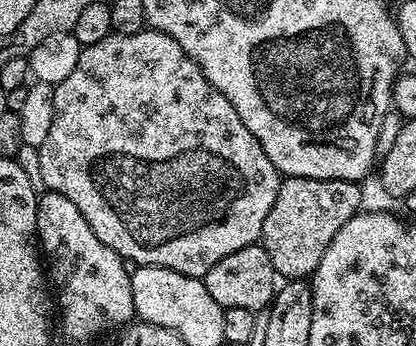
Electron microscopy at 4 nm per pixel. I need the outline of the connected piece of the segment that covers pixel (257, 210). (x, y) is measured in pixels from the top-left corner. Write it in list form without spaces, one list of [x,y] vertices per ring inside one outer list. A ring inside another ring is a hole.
[[[155,30],[125,36],[113,34],[102,38],[102,42],[81,47],[77,66],[60,84],[53,87],[53,122],[46,140],[39,146],[39,152],[39,183],[44,183],[43,187],[49,192],[70,198],[70,202],[78,206],[82,218],[90,222],[90,230],[94,230],[94,234],[98,234],[98,238],[102,238],[110,250],[136,266],[152,264],[155,268],[169,268],[178,274],[197,278],[203,278],[210,266],[222,262],[226,254],[234,254],[234,250],[242,250],[259,241],[266,214],[270,214],[270,206],[274,206],[274,198],[278,198],[282,179],[274,162],[266,158],[266,150],[262,150],[258,138],[254,138],[254,134],[246,130],[246,122],[238,118],[238,110],[234,110],[226,96],[204,77],[202,70],[189,58],[186,50],[174,42],[174,38]]]

